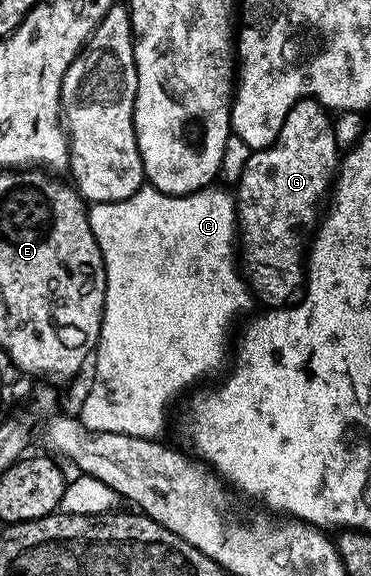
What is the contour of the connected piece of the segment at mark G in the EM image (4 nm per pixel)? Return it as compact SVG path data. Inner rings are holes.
M303 97L298 103L294 103L294 107L290 107L290 111L286 115L286 119L282 123L282 131L278 135L278 139L270 147L258 149L247 154L249 157L244 161L244 169L248 173L244 173L240 177L240 186L234 189L234 200L236 202L236 219L238 222L238 264L248 282L248 288L252 290L252 296L257 302L260 301L261 306L268 309L282 309L293 304L292 301L297 300L298 294L306 285L306 233L304 237L304 229L307 231L315 230L321 216L321 206L325 204L326 198L329 196L330 190L334 185L334 178L338 168L338 146L335 139L335 127L333 118L330 116L329 110L320 105L313 97Z

